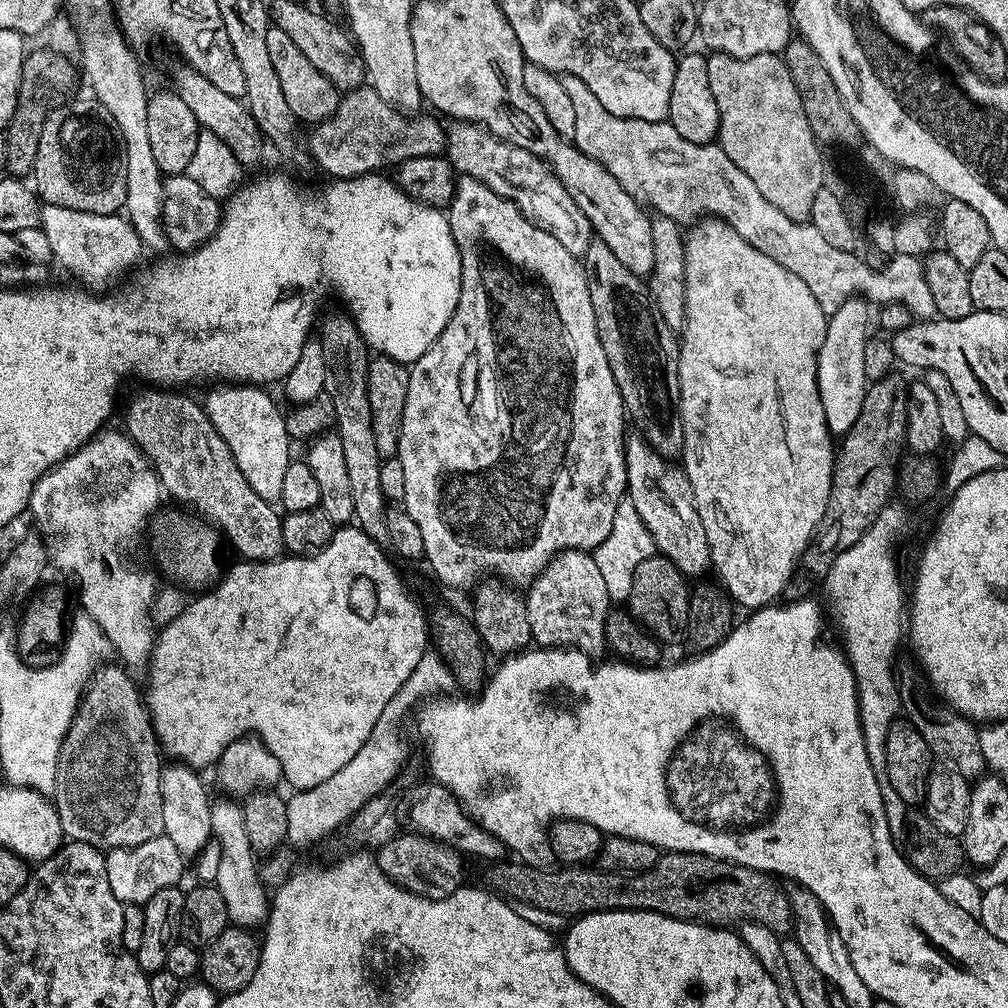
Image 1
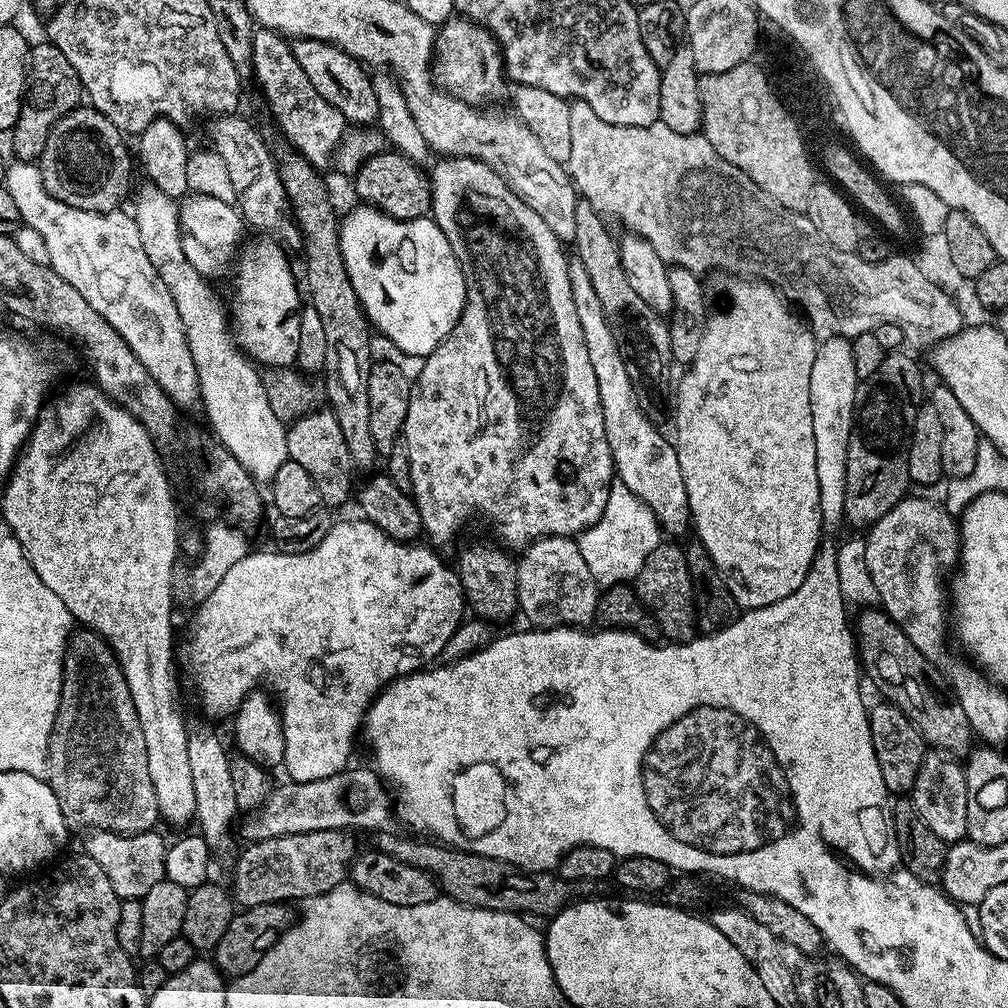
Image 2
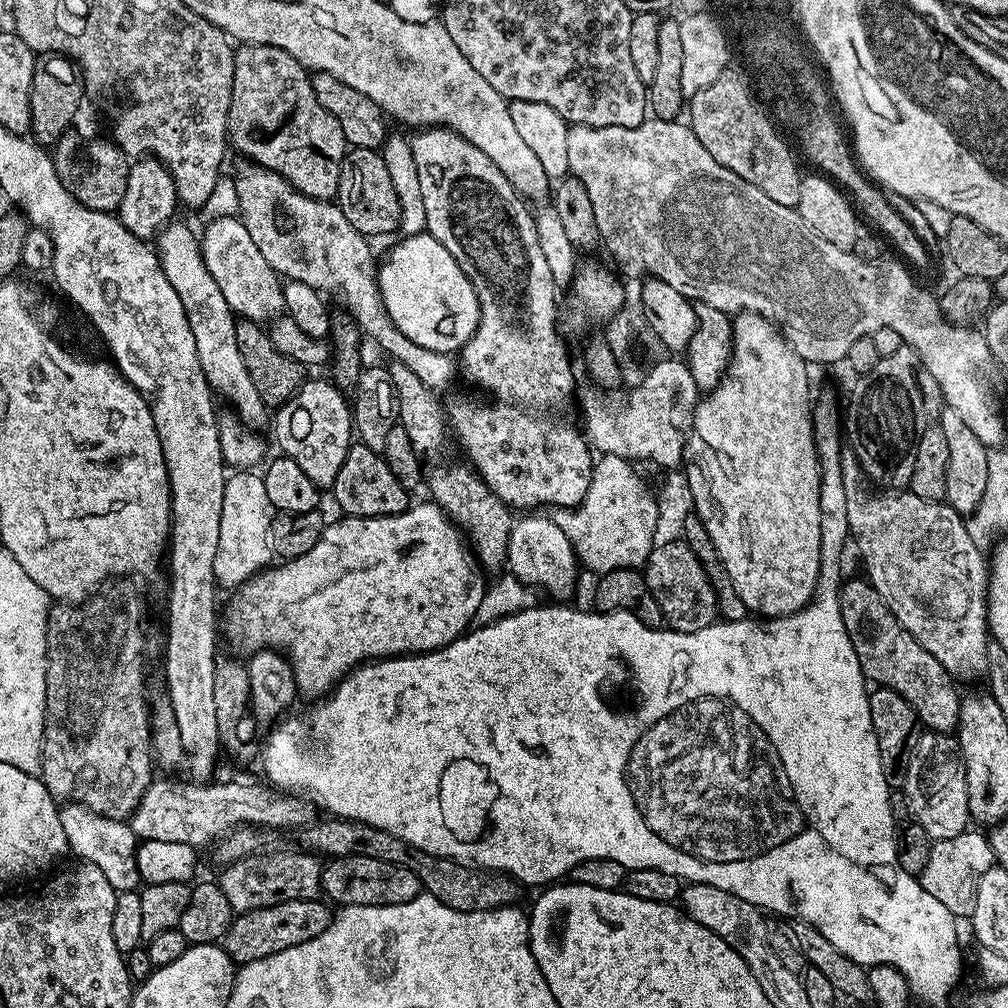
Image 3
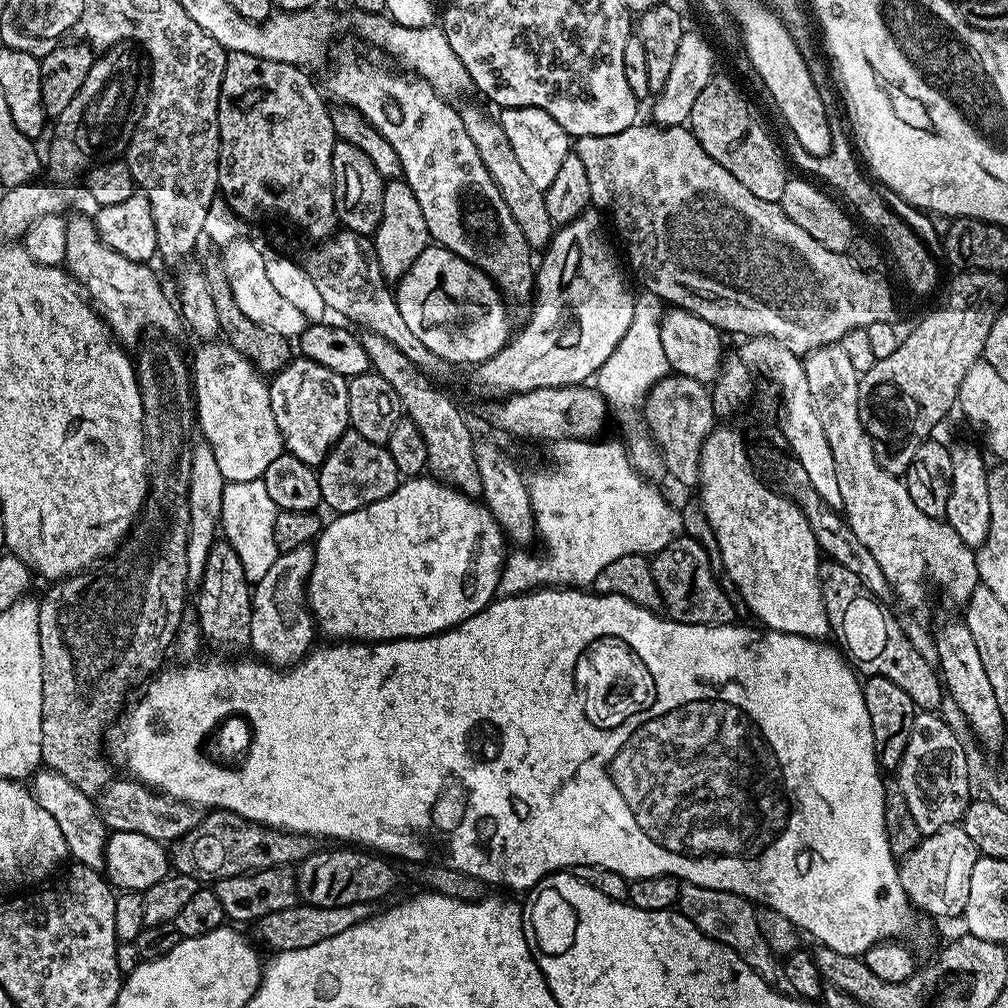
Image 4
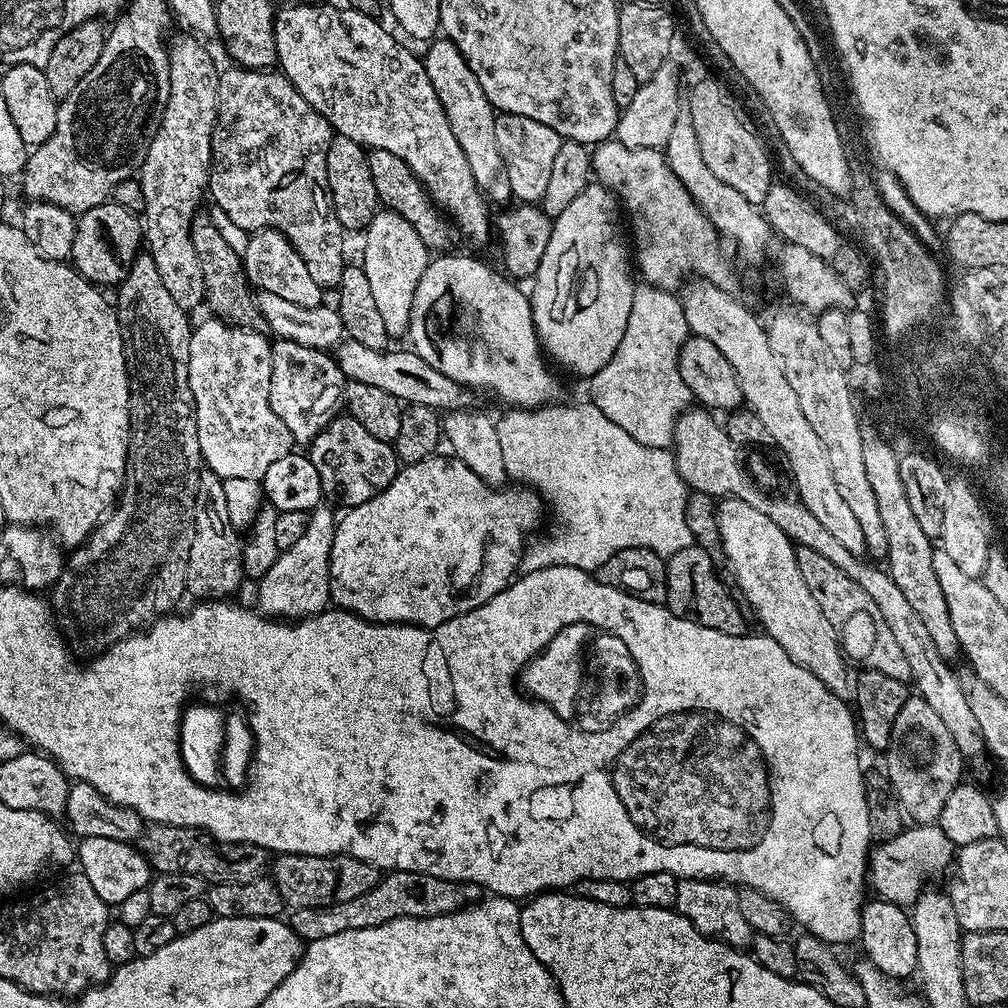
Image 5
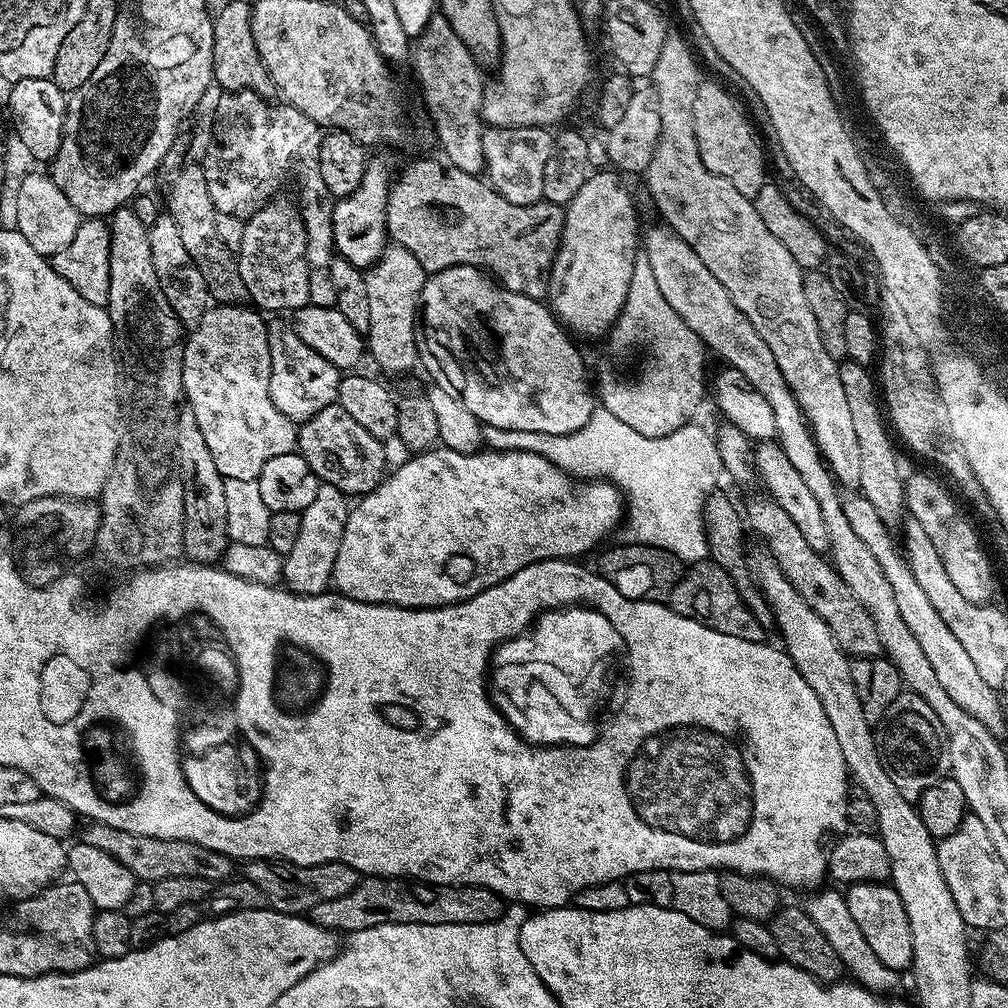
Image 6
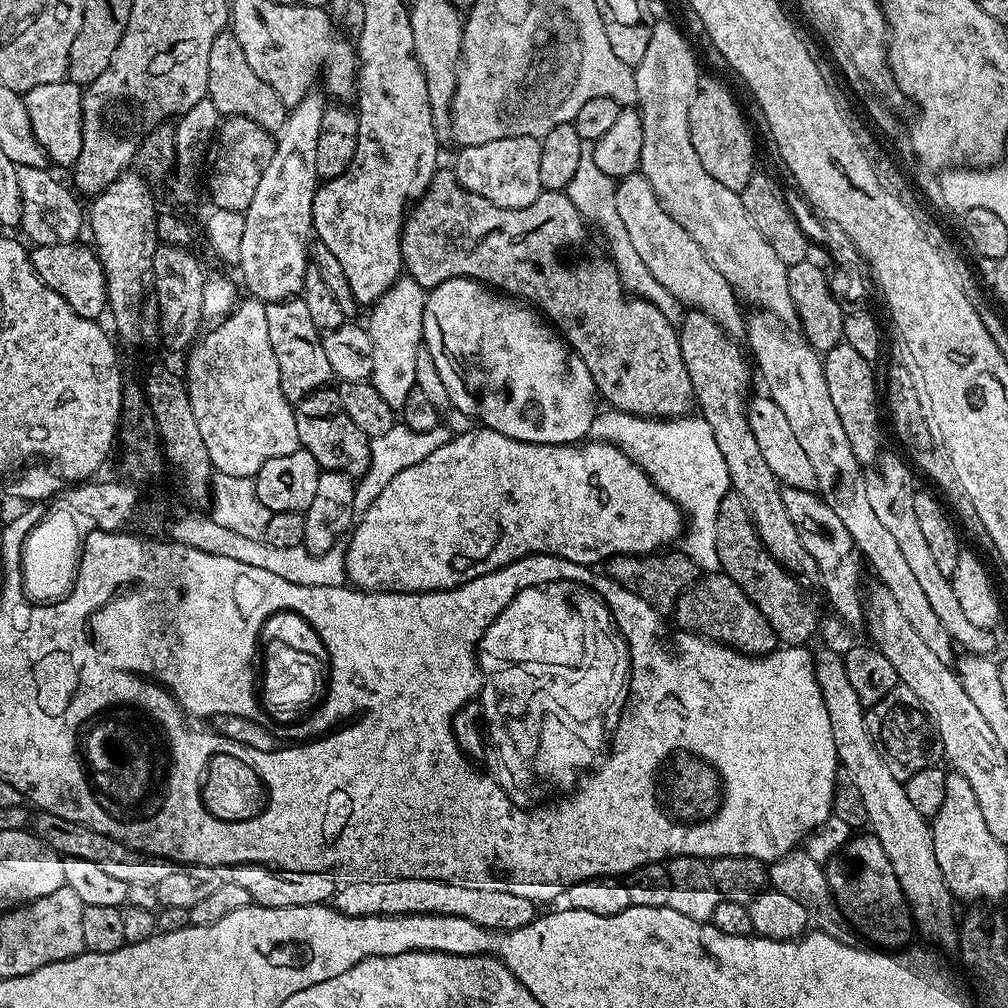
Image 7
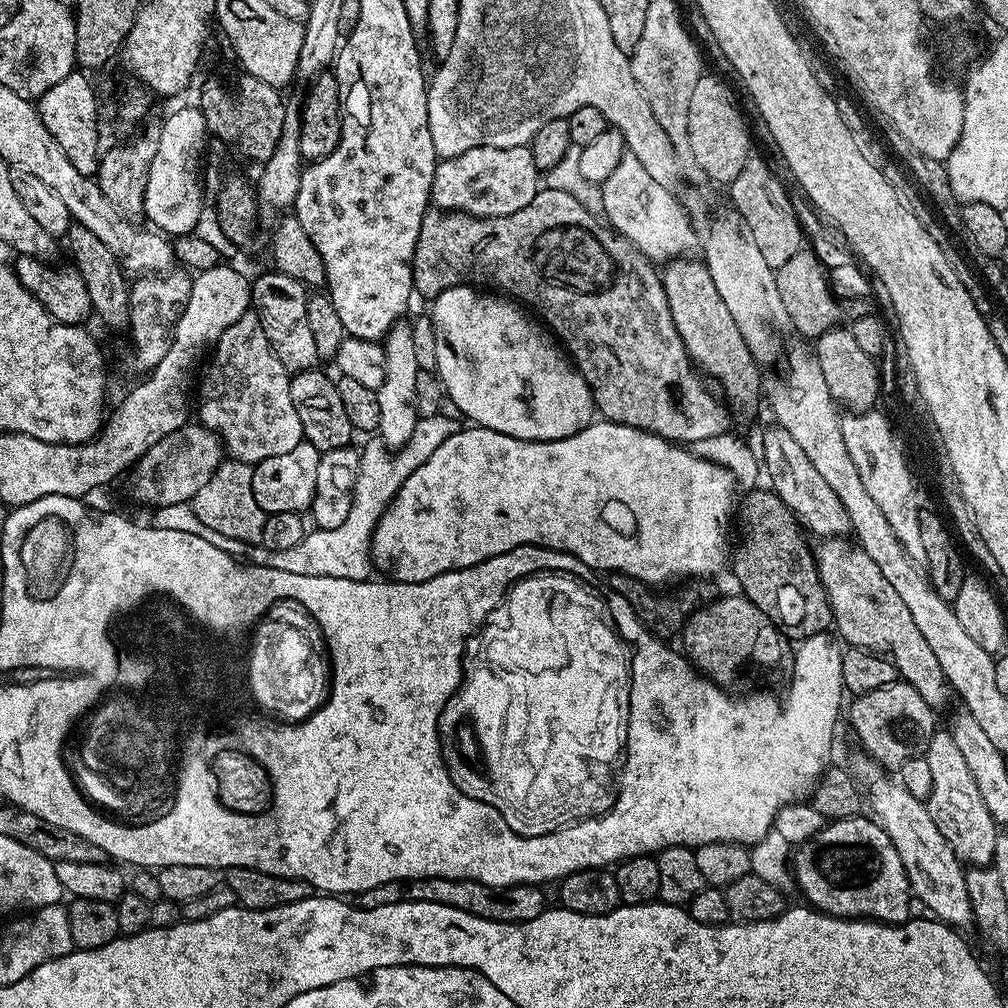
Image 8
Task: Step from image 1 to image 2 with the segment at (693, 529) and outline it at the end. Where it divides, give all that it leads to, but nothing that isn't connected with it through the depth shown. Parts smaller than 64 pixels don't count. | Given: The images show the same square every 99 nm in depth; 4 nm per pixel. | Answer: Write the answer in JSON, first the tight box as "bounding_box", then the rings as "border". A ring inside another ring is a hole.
{"bounding_box":[568,258,692,538],"border":[[[575,258],[568,261],[570,274],[570,290],[574,290],[574,308],[578,310],[578,320],[582,322],[582,336],[586,342],[586,352],[590,354],[590,366],[594,366],[594,376],[598,378],[598,394],[602,402],[602,414],[606,422],[606,440],[610,442],[612,461],[616,467],[615,479],[626,484],[628,490],[638,496],[653,511],[661,529],[668,532],[669,537],[680,538],[684,531],[689,531],[692,523],[692,511],[688,505],[686,482],[682,478],[682,466],[678,466],[678,454],[675,443],[668,440],[652,425],[647,416],[645,405],[638,395],[636,388],[630,382],[630,374],[626,374],[626,362],[622,362],[622,354],[618,350],[618,342],[614,342],[614,334],[606,322],[606,310],[602,310],[602,302],[590,283],[590,274],[586,274],[586,266]]]}

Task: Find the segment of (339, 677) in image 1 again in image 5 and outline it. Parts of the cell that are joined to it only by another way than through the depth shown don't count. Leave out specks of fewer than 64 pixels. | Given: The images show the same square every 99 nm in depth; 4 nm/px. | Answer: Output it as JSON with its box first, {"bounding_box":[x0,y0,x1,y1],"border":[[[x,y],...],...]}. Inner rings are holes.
{"bounding_box":[328,454,546,628],"border":[[[437,454],[426,458],[422,462],[417,464],[405,464],[399,469],[394,478],[394,482],[390,482],[390,486],[386,486],[386,490],[379,492],[374,498],[370,498],[370,502],[362,502],[362,506],[357,508],[349,508],[343,513],[336,521],[336,533],[334,534],[334,546],[332,547],[332,553],[330,554],[330,590],[328,595],[331,603],[335,607],[342,608],[346,612],[354,612],[356,615],[361,616],[362,619],[368,620],[371,624],[412,624],[416,628],[436,628],[442,622],[450,622],[450,618],[458,618],[462,614],[466,614],[470,610],[474,610],[478,606],[482,606],[486,602],[490,602],[490,598],[494,598],[494,594],[498,594],[503,588],[507,588],[512,583],[514,577],[520,572],[520,559],[524,557],[524,549],[526,547],[526,539],[524,540],[524,532],[535,533],[536,527],[540,524],[540,519],[543,518],[544,512],[546,516],[546,505],[541,500],[540,495],[537,492],[532,491],[527,486],[512,486],[516,488],[508,488],[509,486],[493,486],[488,483],[487,480],[478,478],[478,474],[474,474],[474,470],[470,470],[470,466],[466,466],[462,461],[453,458],[451,455]]]}

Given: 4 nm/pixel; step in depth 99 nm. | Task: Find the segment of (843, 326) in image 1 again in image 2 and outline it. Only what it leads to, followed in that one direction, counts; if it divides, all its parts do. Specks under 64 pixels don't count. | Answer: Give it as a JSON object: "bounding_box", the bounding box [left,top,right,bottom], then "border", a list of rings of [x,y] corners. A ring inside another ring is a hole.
{"bounding_box":[810,336,859,533],"border":[[[842,336],[823,341],[817,347],[810,376],[810,414],[814,418],[814,448],[818,458],[820,523],[825,533],[836,532],[846,524],[846,458],[856,427],[859,384],[851,341]]]}

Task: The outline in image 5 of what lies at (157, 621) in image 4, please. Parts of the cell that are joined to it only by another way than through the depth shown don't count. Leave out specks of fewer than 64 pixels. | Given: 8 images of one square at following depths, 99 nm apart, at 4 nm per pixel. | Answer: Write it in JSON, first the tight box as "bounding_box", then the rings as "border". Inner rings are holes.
{"bounding_box":[50,251,202,654],"border":[[[141,251],[136,261],[130,266],[126,278],[115,289],[114,307],[116,317],[122,330],[122,342],[124,343],[124,357],[128,367],[128,465],[124,471],[124,486],[120,490],[119,497],[108,515],[97,524],[94,531],[88,535],[88,539],[71,553],[70,559],[65,563],[64,572],[58,578],[56,584],[50,588],[50,607],[53,617],[58,618],[58,627],[67,643],[73,649],[81,648],[88,654],[96,654],[101,650],[107,650],[119,640],[133,635],[153,620],[165,616],[173,611],[172,608],[180,599],[185,599],[188,583],[186,582],[186,562],[190,562],[190,541],[194,538],[194,502],[198,490],[198,478],[202,471],[200,447],[198,446],[198,426],[196,425],[196,407],[194,406],[194,394],[190,390],[190,374],[188,363],[190,362],[190,338],[194,327],[193,321],[188,321],[189,313],[174,297],[166,291],[166,286],[158,275],[158,266],[154,266],[154,258],[148,251]]]}

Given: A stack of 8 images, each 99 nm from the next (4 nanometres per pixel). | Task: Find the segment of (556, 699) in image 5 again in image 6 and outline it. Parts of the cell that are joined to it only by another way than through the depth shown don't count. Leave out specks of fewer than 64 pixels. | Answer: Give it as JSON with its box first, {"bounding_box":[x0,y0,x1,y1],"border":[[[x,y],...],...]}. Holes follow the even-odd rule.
{"bounding_box":[490,606,621,748],"border":[[[573,606],[542,612],[527,632],[496,649],[490,661],[492,703],[530,744],[584,748],[598,735],[596,703],[601,703],[608,667],[621,648],[618,630],[597,608]]]}

